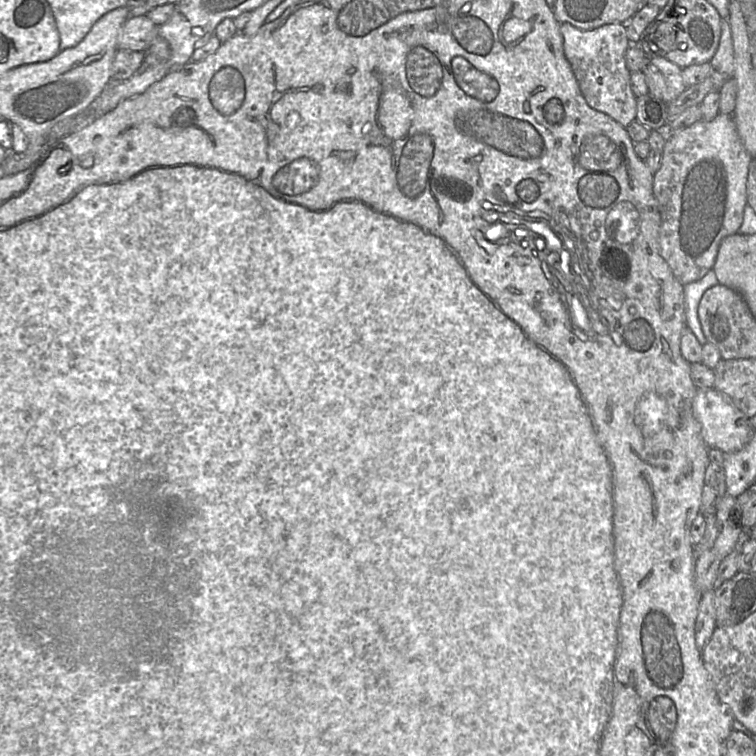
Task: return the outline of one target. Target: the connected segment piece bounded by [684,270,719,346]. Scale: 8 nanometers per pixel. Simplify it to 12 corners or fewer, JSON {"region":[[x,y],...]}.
{"region":[[709,270],[684,286],[686,326],[702,346],[708,342],[699,321],[704,292],[718,283]]}

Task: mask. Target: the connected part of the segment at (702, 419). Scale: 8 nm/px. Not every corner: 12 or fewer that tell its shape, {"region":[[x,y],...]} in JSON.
{"region":[[698,389],[692,410],[708,448],[739,451],[755,431],[731,400]]}

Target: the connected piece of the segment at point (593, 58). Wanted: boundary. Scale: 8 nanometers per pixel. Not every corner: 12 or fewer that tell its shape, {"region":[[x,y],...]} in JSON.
{"region":[[626,24],[559,30],[588,105],[636,119]]}

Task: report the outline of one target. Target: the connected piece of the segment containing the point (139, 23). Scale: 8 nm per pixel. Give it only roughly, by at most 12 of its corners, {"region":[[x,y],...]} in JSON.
{"region":[[146,14],[128,18],[118,49],[145,52],[157,27]]}

